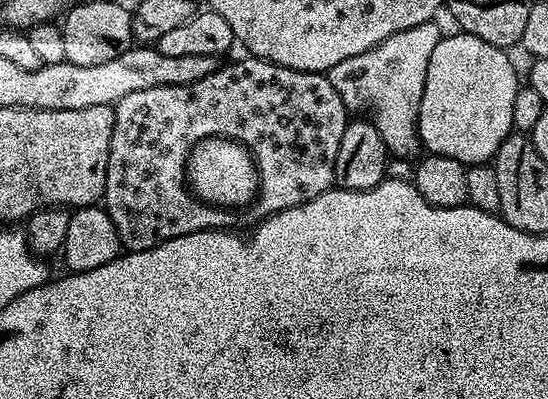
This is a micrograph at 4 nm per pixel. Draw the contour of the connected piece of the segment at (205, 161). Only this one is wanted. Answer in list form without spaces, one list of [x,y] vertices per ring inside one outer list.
[[[204,138],[191,150],[187,181],[194,197],[217,208],[246,207],[258,193],[258,170],[245,147],[229,138]]]

